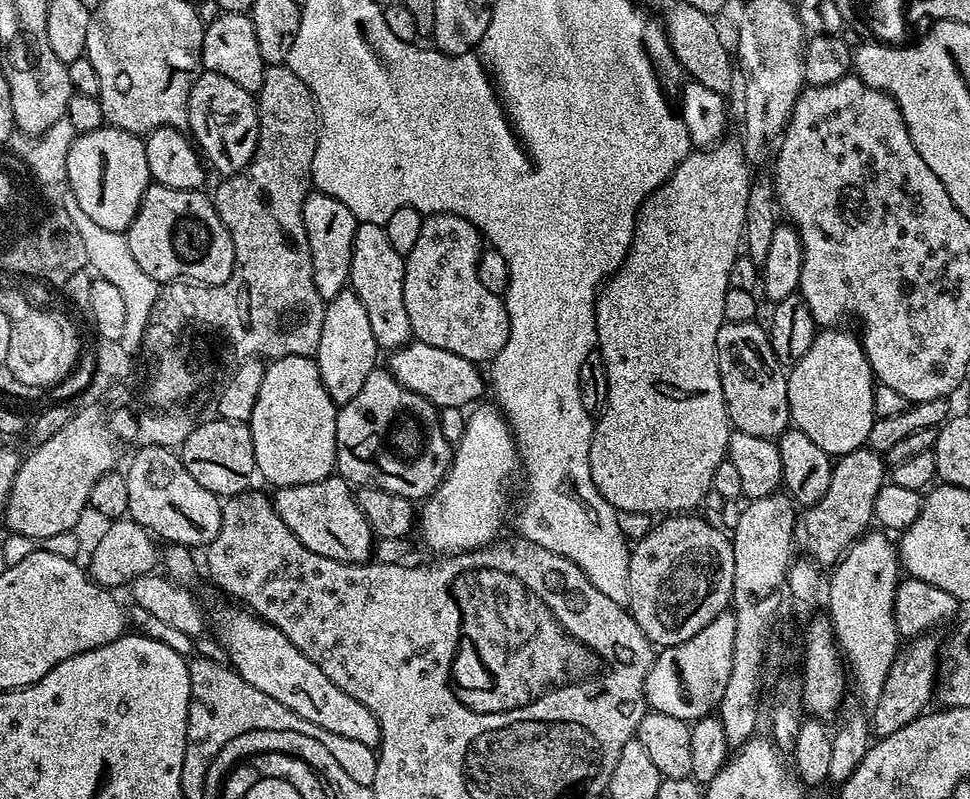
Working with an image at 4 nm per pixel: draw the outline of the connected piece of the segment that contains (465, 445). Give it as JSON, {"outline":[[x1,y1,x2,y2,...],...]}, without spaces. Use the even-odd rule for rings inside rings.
{"outline":[[491,403,483,404,467,413,465,432,454,444,452,465,418,512,418,524,421,529,424,527,425,542,437,548,440,554,483,548,499,537,496,535,504,524,504,511,508,508,504,480,510,479,515,472,517,475,521,467,516,440,504,413]]}

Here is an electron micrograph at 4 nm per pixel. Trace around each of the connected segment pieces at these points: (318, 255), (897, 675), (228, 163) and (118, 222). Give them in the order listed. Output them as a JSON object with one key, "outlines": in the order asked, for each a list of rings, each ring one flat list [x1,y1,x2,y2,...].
{"outlines":[[[312,190,304,200,304,225,310,242,314,286,318,286,318,294,326,302,334,299,339,292,345,291,348,284,357,223,356,216,350,214,348,207,342,206,338,198,330,198,330,194]],[[925,634,909,639,897,651,890,666,890,674,886,674,886,686,882,686,882,694,871,705,870,732,873,737,889,736,894,734,894,730,902,730,902,726,924,715,931,705,928,703,933,703,934,693,938,687,938,652,936,656,934,637,935,635]],[[204,70,197,76,190,90,188,99,188,128,191,139,221,177,235,176,254,158,254,150,258,146,258,110,253,93,242,90,230,82,230,78,222,78,222,74]],[[105,126,93,132,81,132,70,146,70,158,66,158,66,170,68,171,67,187,70,195,76,199,78,206,89,216,102,230,127,233,128,227,134,222,134,218,140,209,140,203,144,192,152,180,150,166,146,166,146,146,144,140,135,132,127,132,121,128]]]}

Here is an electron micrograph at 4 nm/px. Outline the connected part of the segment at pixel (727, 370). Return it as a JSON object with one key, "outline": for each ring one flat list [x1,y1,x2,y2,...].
{"outline":[[725,322,718,330,716,357,729,425,742,434,754,434,754,438,779,438,790,426,788,372,774,354,765,325,760,322]]}

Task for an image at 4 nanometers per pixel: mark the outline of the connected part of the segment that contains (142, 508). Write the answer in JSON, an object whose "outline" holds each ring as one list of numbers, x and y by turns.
{"outline":[[142,448,135,455,126,467,126,487,130,490,128,516,168,544,182,544,192,550,212,544,222,526,221,497,201,486,173,449]]}

